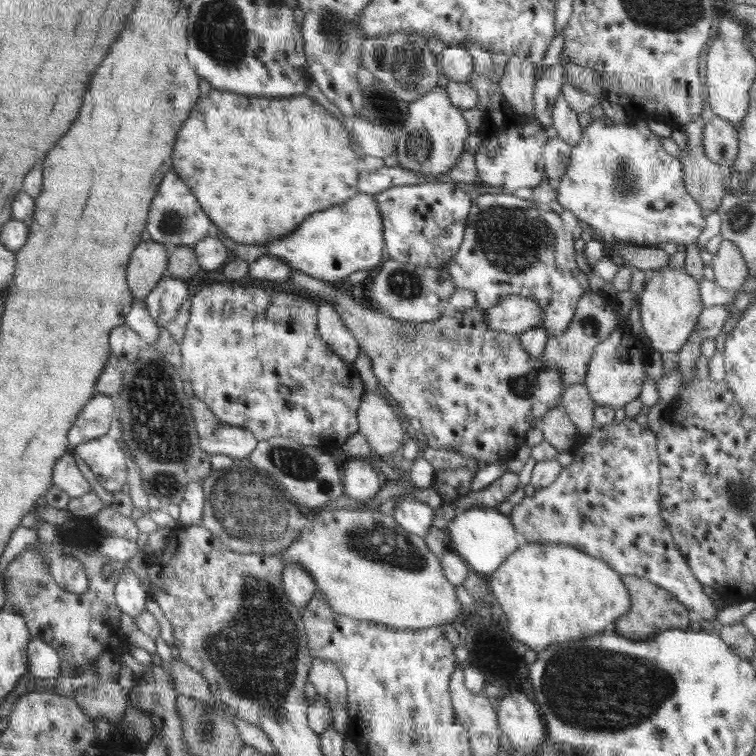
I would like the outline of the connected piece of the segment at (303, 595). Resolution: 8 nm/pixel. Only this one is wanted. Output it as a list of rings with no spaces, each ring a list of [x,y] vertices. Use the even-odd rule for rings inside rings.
[[[286,563],[283,579],[290,603],[303,610],[317,591],[314,577],[300,563]]]

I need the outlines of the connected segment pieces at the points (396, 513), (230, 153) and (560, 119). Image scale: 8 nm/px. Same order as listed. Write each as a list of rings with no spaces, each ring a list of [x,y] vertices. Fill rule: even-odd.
[[[403,497],[394,504],[392,516],[407,531],[425,537],[433,528],[434,514],[428,504],[418,502],[417,498]]]
[[[212,90],[206,98],[202,98],[202,104],[194,108],[194,116],[186,120],[186,128],[182,128],[182,136],[178,136],[178,154],[173,154],[173,171],[180,176],[186,176],[190,184],[194,184],[190,190],[197,196],[205,212],[213,220],[215,230],[223,231],[226,236],[232,238],[237,244],[243,245],[264,245],[266,242],[284,238],[295,232],[306,219],[316,212],[325,211],[327,208],[345,203],[358,193],[358,180],[360,179],[360,158],[352,150],[352,134],[346,130],[346,126],[334,118],[330,112],[326,112],[318,102],[314,102],[307,95],[292,95],[291,97],[274,98],[261,96],[246,96],[246,94],[232,91]]]
[[[562,92],[556,98],[556,104],[552,113],[552,128],[556,128],[558,138],[564,140],[571,147],[576,146],[578,141],[584,137],[583,129],[580,127],[577,112],[570,108]]]

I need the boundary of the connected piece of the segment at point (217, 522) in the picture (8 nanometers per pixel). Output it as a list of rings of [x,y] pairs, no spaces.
[[[247,457],[235,459],[234,466],[213,469],[201,483],[206,502],[200,524],[210,529],[227,549],[234,552],[279,553],[314,524],[315,516],[306,520],[306,512],[302,512],[304,508],[299,507],[282,484]]]

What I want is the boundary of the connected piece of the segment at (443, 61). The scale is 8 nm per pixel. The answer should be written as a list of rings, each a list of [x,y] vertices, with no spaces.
[[[449,45],[438,55],[442,73],[454,82],[466,82],[472,79],[473,58],[462,45]]]

